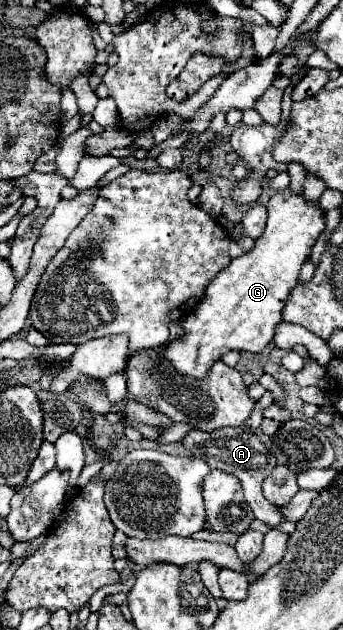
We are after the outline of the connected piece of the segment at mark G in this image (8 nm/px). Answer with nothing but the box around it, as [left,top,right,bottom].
[163,189,325,379]

